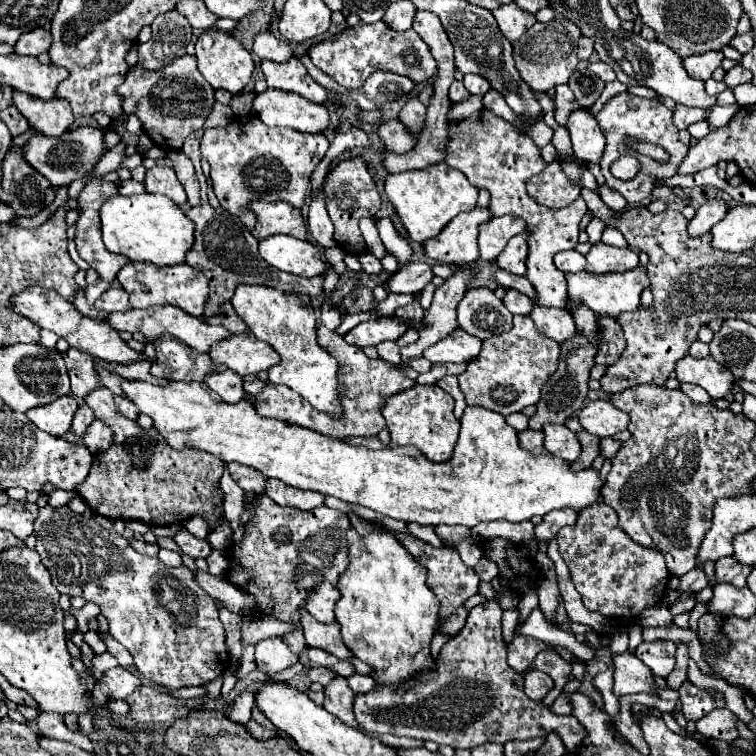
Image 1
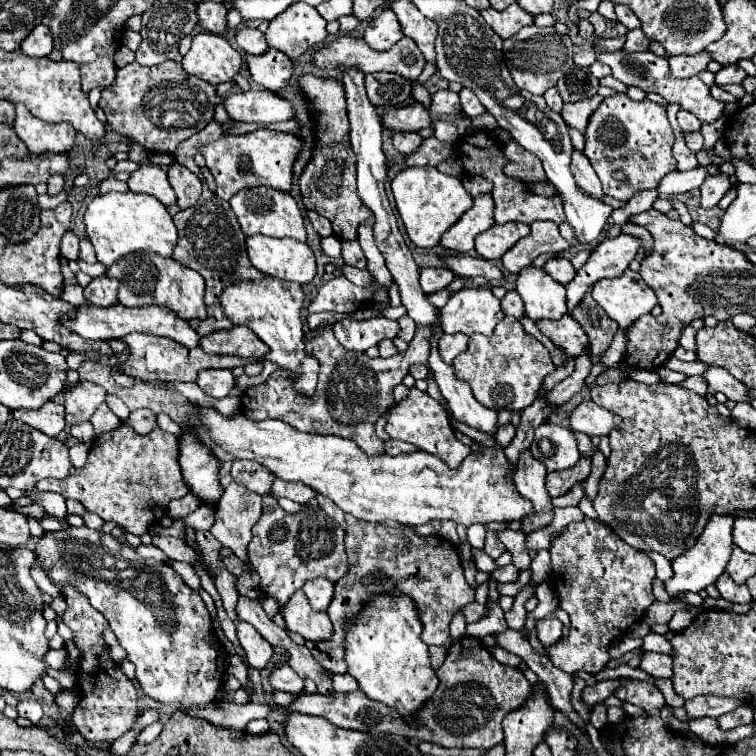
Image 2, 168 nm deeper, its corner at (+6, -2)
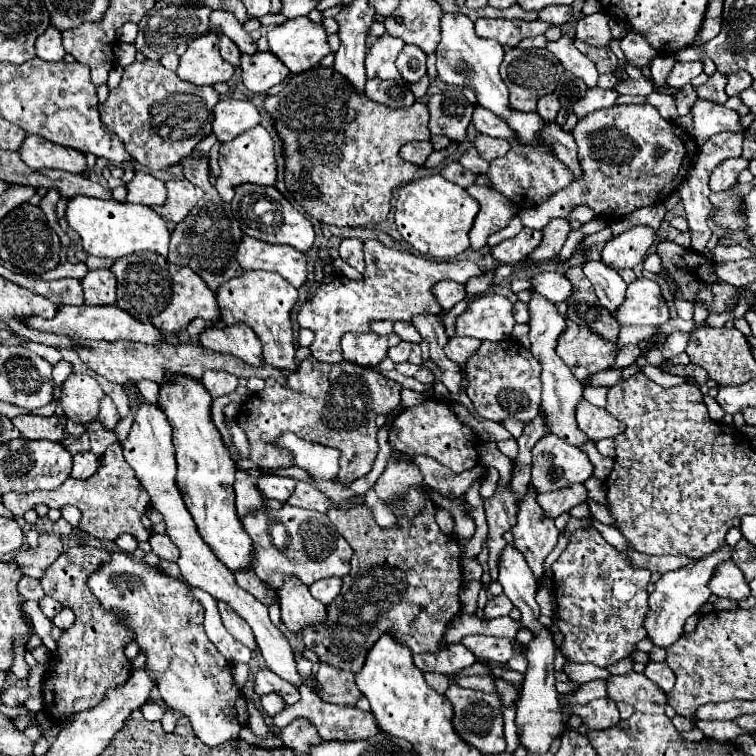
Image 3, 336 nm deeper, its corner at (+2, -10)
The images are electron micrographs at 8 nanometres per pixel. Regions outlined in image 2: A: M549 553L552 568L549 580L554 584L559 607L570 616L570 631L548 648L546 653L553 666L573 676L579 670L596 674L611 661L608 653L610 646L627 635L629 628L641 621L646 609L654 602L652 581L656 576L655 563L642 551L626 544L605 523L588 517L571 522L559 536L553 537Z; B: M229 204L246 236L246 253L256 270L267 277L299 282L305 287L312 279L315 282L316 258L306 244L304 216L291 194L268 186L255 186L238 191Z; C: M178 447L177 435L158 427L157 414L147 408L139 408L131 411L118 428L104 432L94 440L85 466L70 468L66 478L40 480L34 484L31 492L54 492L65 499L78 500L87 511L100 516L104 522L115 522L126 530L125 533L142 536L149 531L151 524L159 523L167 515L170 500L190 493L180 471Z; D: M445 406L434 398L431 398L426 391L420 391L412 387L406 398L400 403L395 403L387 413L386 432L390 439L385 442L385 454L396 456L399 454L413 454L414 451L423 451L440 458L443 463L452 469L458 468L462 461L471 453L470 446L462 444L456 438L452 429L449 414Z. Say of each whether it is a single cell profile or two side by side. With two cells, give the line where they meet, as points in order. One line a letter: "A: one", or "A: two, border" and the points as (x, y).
A: one
B: two, border (246, 237), (252, 233), (262, 233), (273, 237), (291, 237), (305, 243)
C: two, border (123, 423), (142, 436), (157, 427)
D: two, border (390, 439), (401, 439), (409, 442), (419, 450)

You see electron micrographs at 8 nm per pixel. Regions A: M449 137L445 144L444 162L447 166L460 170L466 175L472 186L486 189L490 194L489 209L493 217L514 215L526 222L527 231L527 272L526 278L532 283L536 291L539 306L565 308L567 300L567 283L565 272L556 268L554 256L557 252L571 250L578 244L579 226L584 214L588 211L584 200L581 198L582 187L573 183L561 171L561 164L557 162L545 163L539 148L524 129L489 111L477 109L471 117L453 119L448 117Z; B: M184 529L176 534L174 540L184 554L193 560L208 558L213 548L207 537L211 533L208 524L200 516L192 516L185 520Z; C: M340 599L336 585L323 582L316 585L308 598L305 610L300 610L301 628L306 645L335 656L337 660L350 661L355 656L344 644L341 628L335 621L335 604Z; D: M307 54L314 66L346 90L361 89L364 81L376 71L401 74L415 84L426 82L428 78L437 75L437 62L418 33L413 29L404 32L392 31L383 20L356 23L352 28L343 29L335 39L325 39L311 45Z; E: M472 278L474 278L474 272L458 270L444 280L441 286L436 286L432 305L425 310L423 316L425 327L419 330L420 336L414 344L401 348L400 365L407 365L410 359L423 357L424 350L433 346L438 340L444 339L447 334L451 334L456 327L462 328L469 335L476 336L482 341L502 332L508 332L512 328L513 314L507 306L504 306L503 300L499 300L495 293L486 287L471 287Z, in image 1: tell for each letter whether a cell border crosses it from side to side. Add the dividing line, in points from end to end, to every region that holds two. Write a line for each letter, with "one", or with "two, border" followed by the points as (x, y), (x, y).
A: two, border (547, 163), (526, 182), (526, 192), (538, 203), (556, 210), (580, 197)
B: two, border (184, 529), (187, 529), (193, 535), (206, 539)
C: two, border (305, 609), (320, 622), (334, 622)
D: one
E: two, border (470, 286), (456, 306), (458, 326)

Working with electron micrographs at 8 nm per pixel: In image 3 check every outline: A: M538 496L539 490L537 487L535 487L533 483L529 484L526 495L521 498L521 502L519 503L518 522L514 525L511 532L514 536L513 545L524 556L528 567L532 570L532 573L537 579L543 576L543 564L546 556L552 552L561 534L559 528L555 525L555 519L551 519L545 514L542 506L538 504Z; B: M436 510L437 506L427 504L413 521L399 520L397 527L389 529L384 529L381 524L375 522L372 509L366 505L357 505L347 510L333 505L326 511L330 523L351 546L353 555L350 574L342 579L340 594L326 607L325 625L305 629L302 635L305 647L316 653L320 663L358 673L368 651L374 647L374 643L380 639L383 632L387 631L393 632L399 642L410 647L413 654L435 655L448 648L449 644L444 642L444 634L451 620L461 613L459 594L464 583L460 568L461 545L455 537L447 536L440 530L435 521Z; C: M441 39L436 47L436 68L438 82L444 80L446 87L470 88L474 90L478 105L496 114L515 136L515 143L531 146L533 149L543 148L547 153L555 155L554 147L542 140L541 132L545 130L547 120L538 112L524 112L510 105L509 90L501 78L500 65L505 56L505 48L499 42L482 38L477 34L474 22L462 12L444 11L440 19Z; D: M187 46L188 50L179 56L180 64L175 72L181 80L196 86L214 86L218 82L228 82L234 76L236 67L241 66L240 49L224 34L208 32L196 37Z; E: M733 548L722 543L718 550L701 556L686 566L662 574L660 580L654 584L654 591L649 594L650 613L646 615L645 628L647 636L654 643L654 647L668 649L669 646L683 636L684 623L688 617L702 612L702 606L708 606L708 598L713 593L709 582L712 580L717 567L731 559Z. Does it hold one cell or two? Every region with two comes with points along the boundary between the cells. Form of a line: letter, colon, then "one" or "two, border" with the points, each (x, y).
A: one
B: one
C: one
D: two, border (217, 33), (220, 54), (235, 67)
E: one

